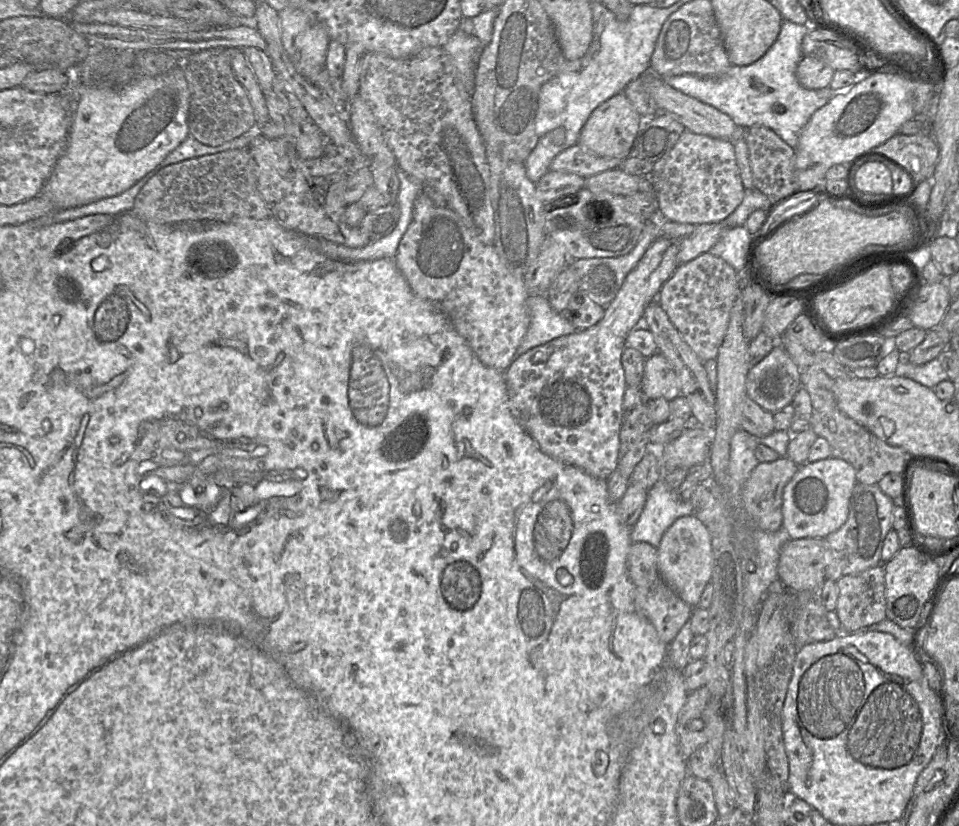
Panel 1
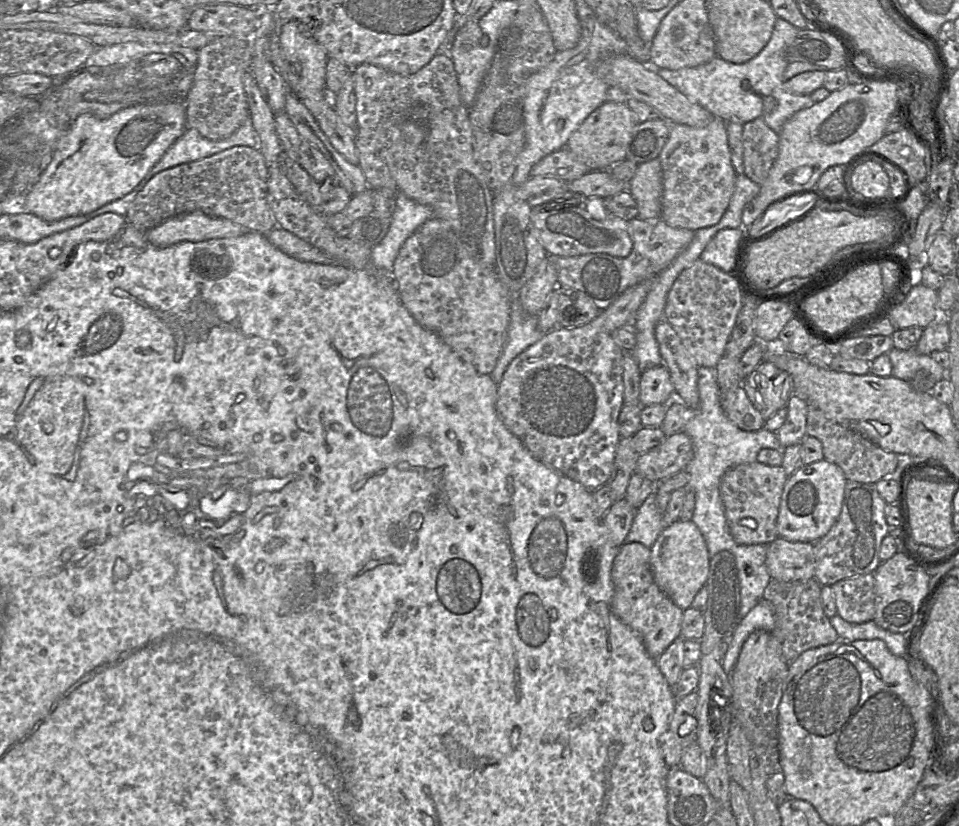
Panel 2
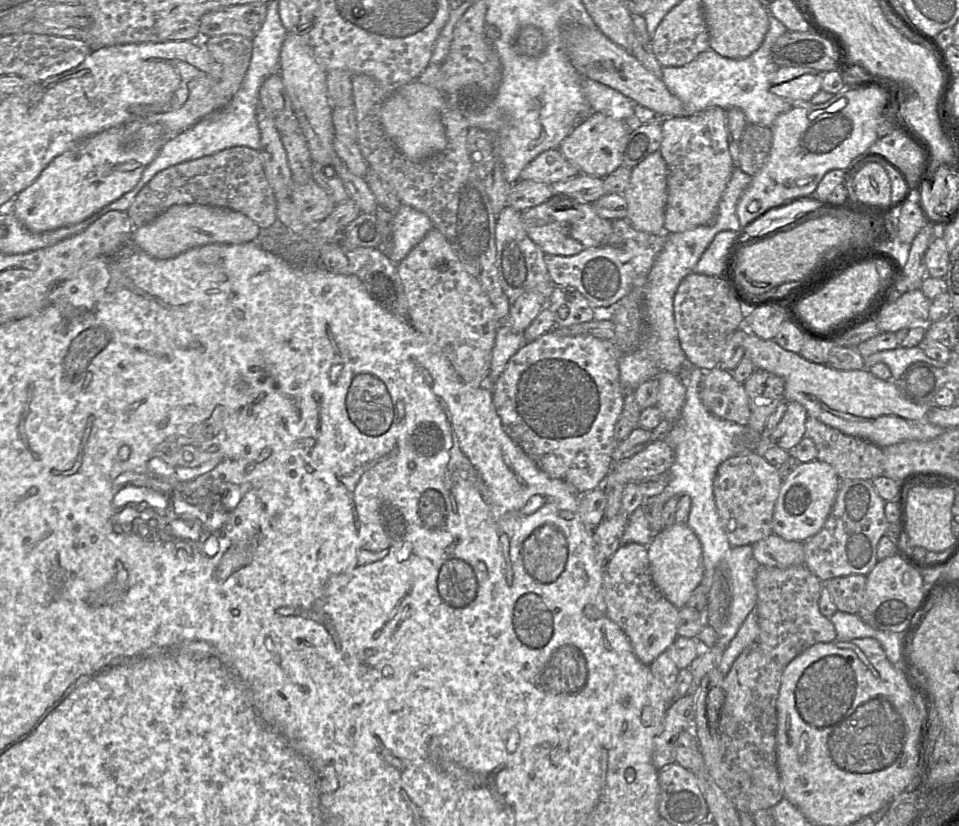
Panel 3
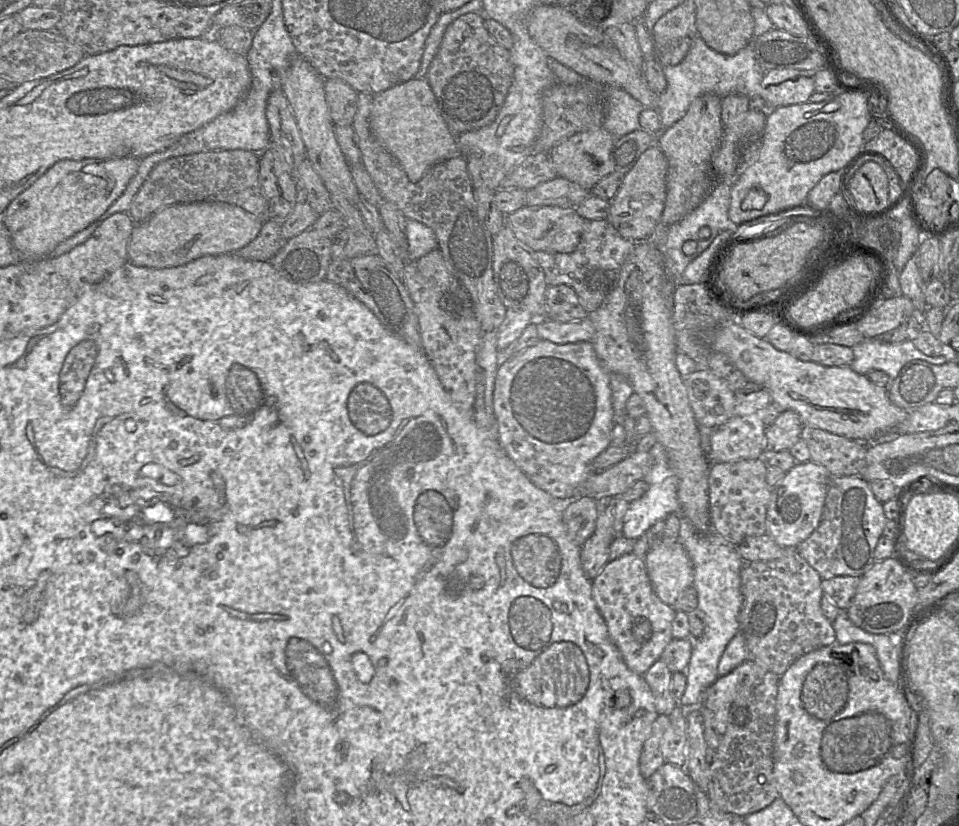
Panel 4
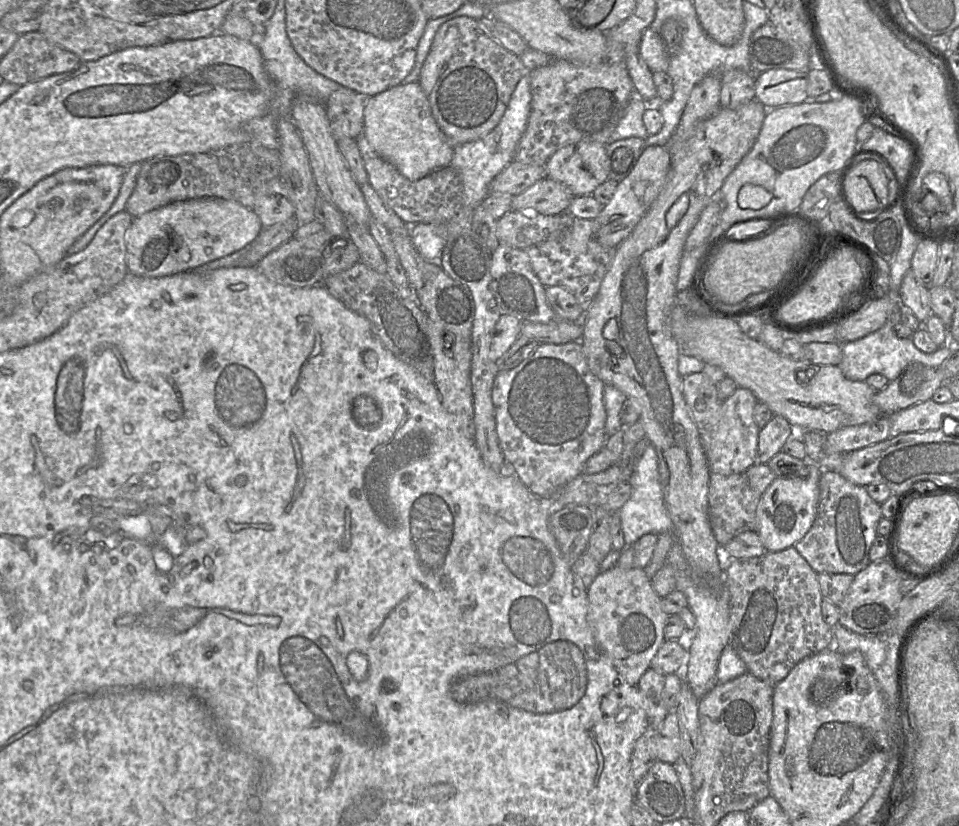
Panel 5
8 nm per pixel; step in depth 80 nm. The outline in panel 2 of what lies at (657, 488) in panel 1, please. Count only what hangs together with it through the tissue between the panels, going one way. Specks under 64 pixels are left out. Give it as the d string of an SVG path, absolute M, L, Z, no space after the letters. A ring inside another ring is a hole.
M652 492L637 509L626 542L639 542L651 548L665 528L664 515L656 505L656 493Z

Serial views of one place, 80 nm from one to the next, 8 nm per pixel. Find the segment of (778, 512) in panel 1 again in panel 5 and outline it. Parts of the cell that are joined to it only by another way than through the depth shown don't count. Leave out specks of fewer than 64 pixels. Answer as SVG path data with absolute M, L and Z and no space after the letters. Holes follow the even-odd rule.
M710 473L709 477L709 520L717 543L727 544L738 534L757 529L756 510L762 494L754 490L745 473L721 475Z

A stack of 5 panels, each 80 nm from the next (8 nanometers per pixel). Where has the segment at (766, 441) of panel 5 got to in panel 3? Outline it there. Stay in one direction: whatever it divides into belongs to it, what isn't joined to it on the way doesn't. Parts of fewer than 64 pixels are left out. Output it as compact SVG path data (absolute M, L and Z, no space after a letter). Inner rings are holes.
M798 402L787 403L788 407L780 422L768 431L768 445L785 450L795 447L805 437L807 412Z

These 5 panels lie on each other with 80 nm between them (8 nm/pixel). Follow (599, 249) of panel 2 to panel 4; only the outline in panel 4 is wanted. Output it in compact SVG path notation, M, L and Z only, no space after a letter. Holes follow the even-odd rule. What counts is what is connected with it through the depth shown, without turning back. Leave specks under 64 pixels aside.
M524 206L505 217L505 225L523 245L533 251L558 253L571 253L577 248L585 222L575 208L557 206Z

